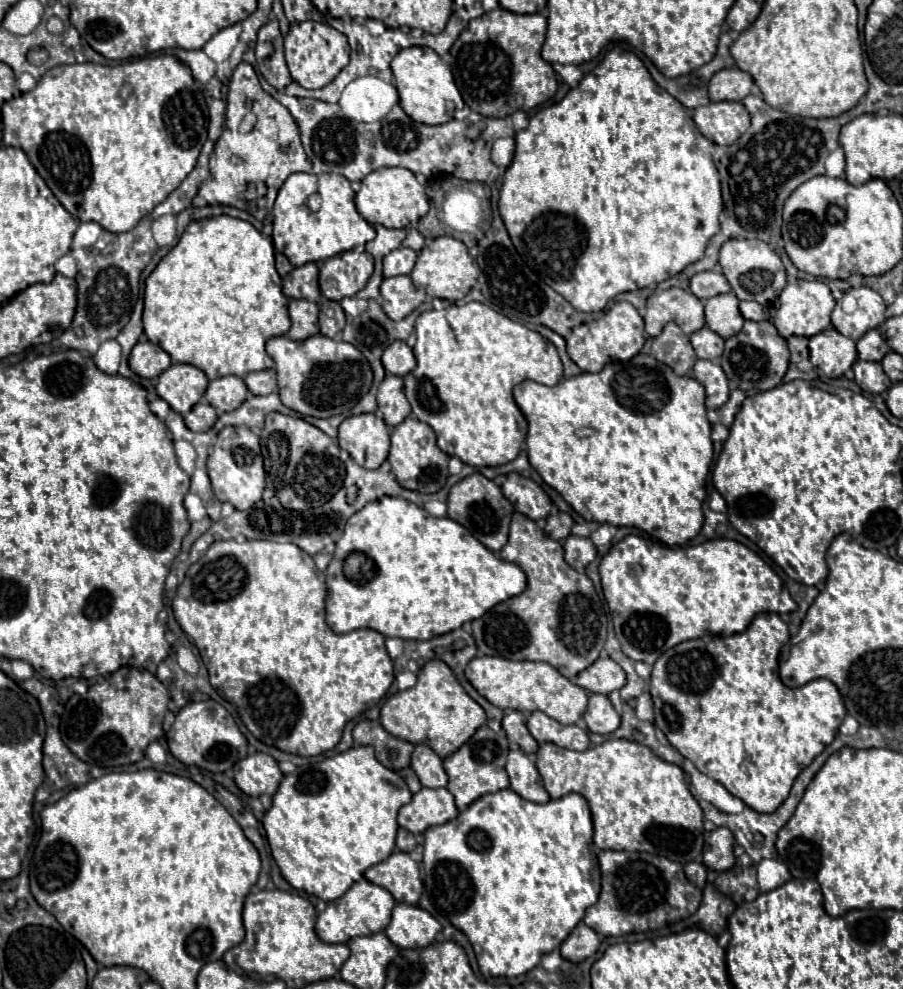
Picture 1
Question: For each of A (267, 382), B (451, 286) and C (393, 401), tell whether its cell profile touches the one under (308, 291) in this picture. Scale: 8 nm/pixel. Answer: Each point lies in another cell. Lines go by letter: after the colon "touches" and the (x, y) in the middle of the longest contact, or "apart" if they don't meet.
A: apart
B: apart
C: apart

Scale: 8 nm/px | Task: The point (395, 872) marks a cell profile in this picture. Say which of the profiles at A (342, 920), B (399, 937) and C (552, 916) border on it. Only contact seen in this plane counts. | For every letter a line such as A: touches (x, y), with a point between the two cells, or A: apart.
A: touches (382, 888)
B: touches (407, 903)
C: touches (422, 877)

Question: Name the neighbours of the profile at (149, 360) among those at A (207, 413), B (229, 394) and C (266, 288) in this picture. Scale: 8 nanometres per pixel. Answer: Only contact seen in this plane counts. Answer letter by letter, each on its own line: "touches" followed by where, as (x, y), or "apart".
A: apart
B: apart
C: touches (160, 348)

